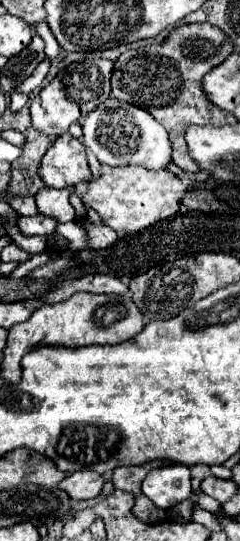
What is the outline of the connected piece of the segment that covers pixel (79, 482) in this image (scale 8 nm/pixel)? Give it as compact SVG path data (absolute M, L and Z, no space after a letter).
M77 471L73 475L67 475L59 483L59 489L77 501L97 497L101 493L101 487L103 487L103 477L93 471Z

